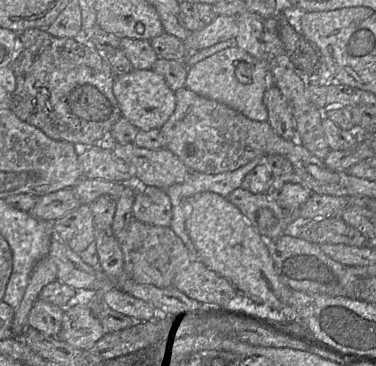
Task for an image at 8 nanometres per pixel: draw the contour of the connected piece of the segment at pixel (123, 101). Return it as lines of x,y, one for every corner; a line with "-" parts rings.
132,69
122,76
117,76
113,92
122,116
138,130
160,129
176,107
175,91
170,89
164,77
153,69

